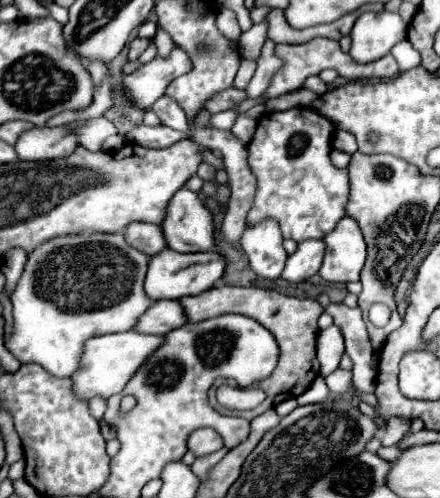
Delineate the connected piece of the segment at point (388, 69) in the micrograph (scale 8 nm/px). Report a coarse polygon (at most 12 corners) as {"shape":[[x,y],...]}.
{"shape":[[331,38],[277,44],[283,66],[265,100],[299,90],[325,68],[347,80],[393,78],[391,54],[359,64]]}

